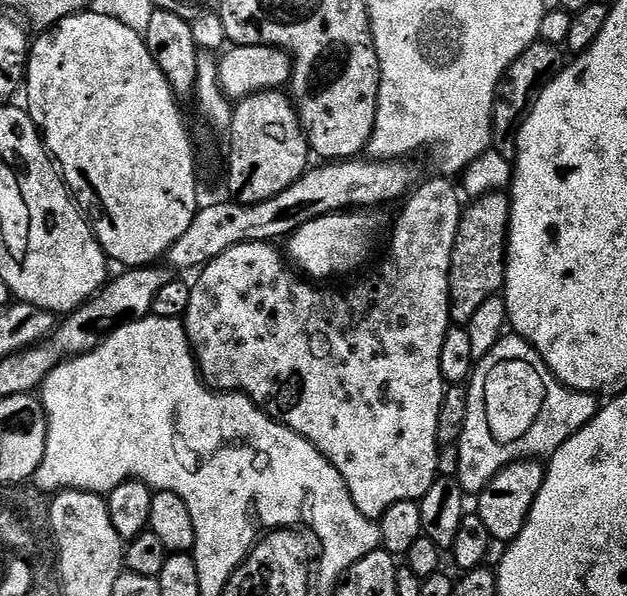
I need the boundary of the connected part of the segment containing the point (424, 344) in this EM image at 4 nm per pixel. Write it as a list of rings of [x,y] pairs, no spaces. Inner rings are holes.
[[[442,178],[431,179],[428,183],[420,182],[414,188],[410,198],[402,204],[403,212],[400,213],[395,232],[391,235],[391,248],[387,251],[387,260],[380,265],[379,275],[373,276],[372,279],[367,279],[356,287],[347,287],[344,291],[322,291],[319,288],[322,286],[308,281],[298,270],[293,269],[292,264],[285,258],[284,252],[282,255],[278,251],[278,246],[269,243],[242,243],[221,253],[221,257],[217,257],[198,272],[199,284],[197,282],[194,284],[191,304],[185,316],[185,326],[191,338],[191,347],[204,380],[212,388],[247,395],[260,405],[271,403],[270,414],[286,427],[292,427],[301,437],[309,440],[342,473],[344,481],[347,482],[347,488],[355,496],[357,509],[361,509],[365,517],[376,521],[382,520],[386,511],[399,502],[422,501],[439,475],[441,450],[439,422],[442,417],[443,401],[449,388],[441,369],[441,349],[445,345],[448,331],[453,326],[451,258],[457,241],[459,222],[465,210],[465,203],[459,200],[458,189],[451,184],[454,182],[450,178]]]

